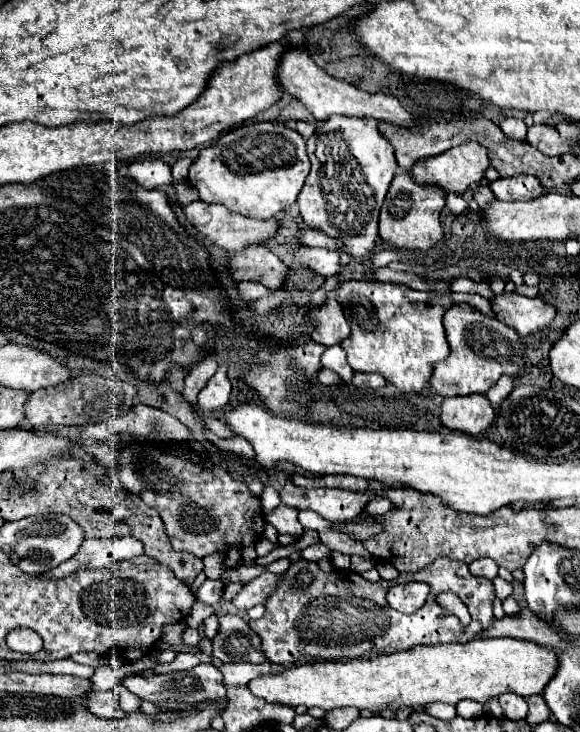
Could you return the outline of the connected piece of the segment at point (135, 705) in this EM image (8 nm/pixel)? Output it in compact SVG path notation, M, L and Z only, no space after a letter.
M119 687L117 691L119 691L119 697L121 697L121 707L123 707L127 713L137 713L137 711L141 711L141 709L139 709L139 707L141 707L141 699L139 699L137 695L129 693L125 687Z

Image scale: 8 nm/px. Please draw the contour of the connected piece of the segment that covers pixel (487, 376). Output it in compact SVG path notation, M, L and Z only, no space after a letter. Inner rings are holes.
M453 303L443 317L445 335L451 353L441 363L433 365L429 385L441 397L487 393L503 373L519 375L523 371L523 343L515 329L507 327L499 319L491 319L467 303Z

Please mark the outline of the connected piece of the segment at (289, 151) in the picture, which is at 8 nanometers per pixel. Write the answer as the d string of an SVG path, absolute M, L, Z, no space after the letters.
M279 123L237 127L217 143L203 147L189 167L189 183L199 191L201 201L219 203L253 219L271 219L293 205L307 175L309 157L303 137Z

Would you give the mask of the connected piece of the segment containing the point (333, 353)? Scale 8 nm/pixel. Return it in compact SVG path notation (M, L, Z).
M341 345L327 347L325 353L323 353L321 363L323 363L323 367L335 371L335 373L337 373L343 381L347 381L347 383L351 381L351 377L353 377L353 373L355 373L355 371L349 367L349 363L347 363L347 357L345 357L345 351L341 349Z

